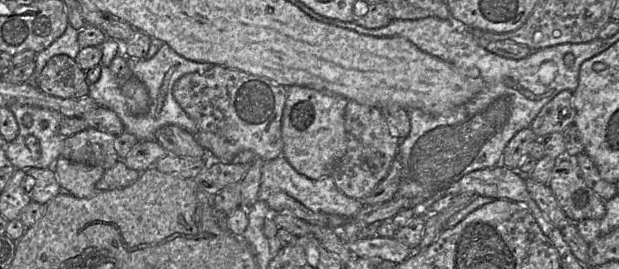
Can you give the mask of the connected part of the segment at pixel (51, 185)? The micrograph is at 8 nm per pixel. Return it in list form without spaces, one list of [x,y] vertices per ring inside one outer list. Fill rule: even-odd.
[[[53,167],[29,168],[25,171],[25,191],[31,201],[45,205],[62,192]]]

